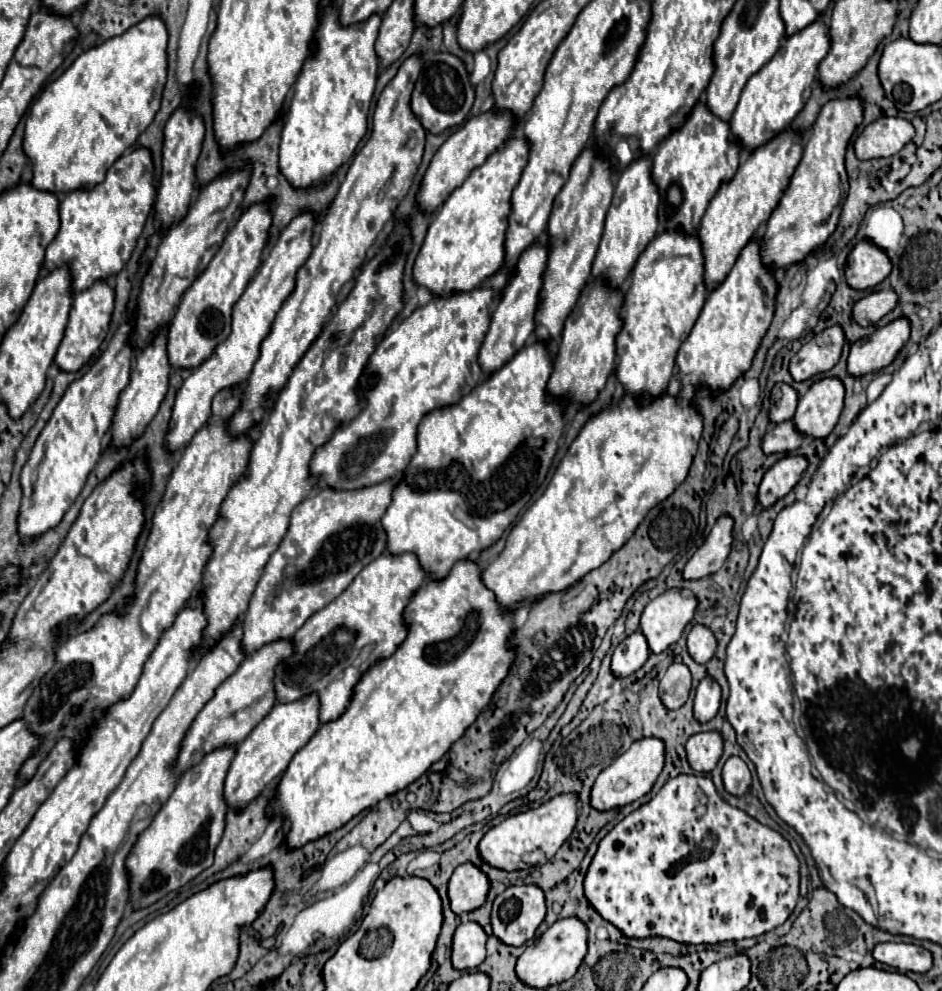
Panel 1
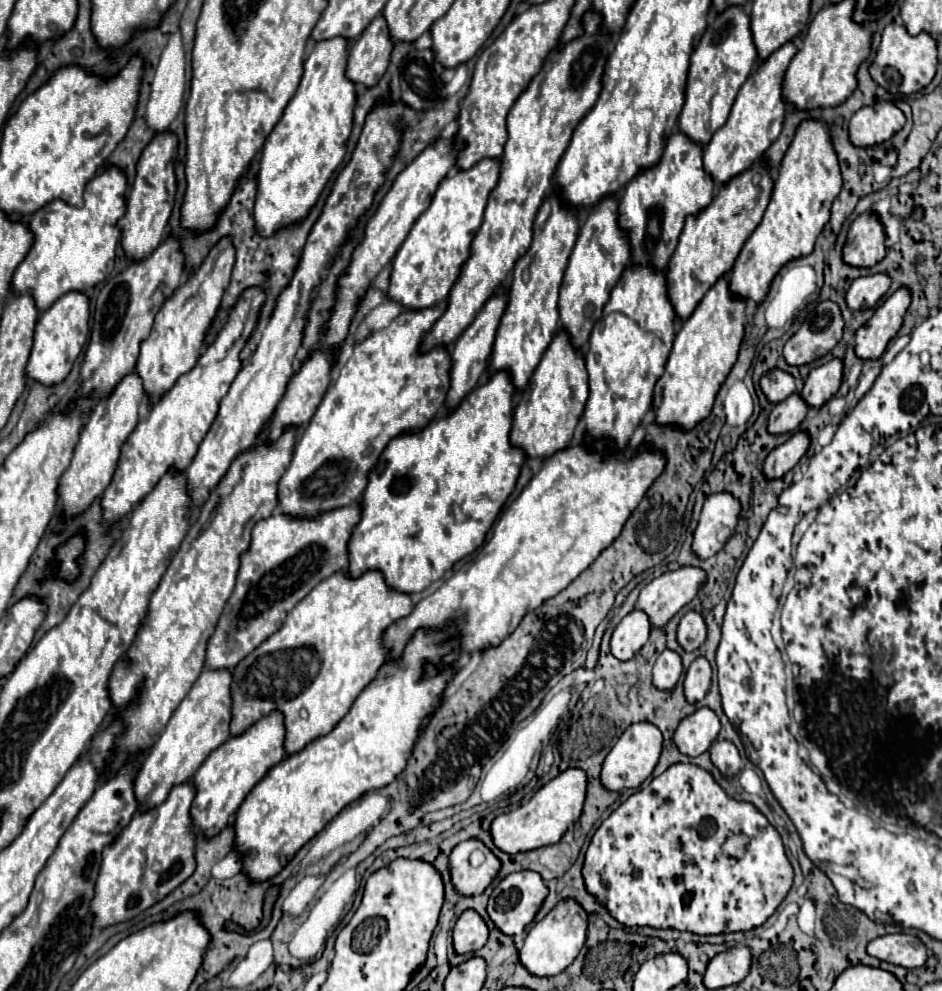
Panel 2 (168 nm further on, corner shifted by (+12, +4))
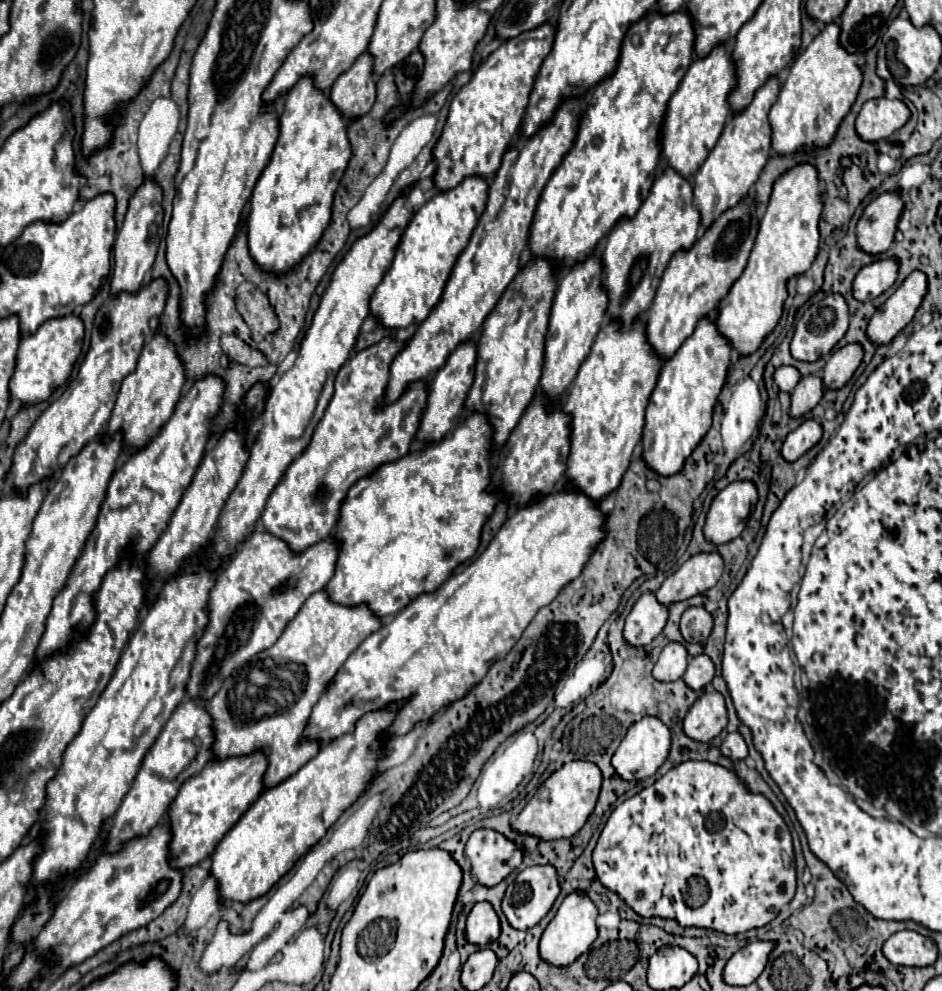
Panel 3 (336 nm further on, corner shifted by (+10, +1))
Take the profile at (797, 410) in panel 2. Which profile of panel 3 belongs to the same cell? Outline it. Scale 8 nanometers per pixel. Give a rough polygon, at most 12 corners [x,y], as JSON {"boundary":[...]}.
{"boundary":[[820,374],[804,376],[790,394],[790,418],[820,402]]}

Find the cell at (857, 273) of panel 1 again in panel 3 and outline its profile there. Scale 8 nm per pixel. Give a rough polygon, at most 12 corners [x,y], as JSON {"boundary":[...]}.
{"boundary":[[896,192],[872,200],[856,226],[858,248],[886,252],[902,200]]}

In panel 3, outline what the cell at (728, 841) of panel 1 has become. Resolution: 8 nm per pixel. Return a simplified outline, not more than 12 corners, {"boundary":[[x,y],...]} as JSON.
{"boundary":[[682,762],[600,832],[642,918],[740,934],[794,898],[790,830]]}

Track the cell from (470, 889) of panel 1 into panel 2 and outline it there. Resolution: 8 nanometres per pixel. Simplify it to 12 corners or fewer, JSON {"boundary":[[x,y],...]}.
{"boundary":[[466,839],[450,853],[452,883],[480,895],[500,871],[500,859]]}

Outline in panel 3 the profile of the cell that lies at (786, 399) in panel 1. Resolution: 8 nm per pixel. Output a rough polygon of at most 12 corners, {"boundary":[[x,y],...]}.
{"boundary":[[780,366],[774,384],[792,392],[802,376],[794,366]]}

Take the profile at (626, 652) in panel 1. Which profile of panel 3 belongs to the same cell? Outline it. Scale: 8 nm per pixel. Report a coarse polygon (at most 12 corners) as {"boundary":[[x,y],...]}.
{"boundary":[[642,594],[624,624],[630,646],[650,644],[668,608]]}

